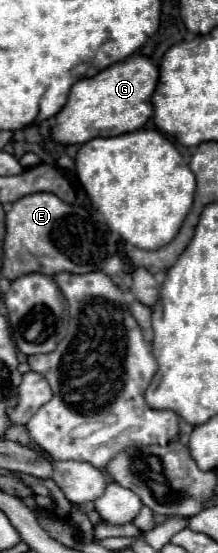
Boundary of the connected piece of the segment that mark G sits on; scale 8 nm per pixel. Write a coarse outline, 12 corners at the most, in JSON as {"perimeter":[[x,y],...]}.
{"perimeter":[[143,55],[71,87],[51,137],[143,129],[159,67]]}

